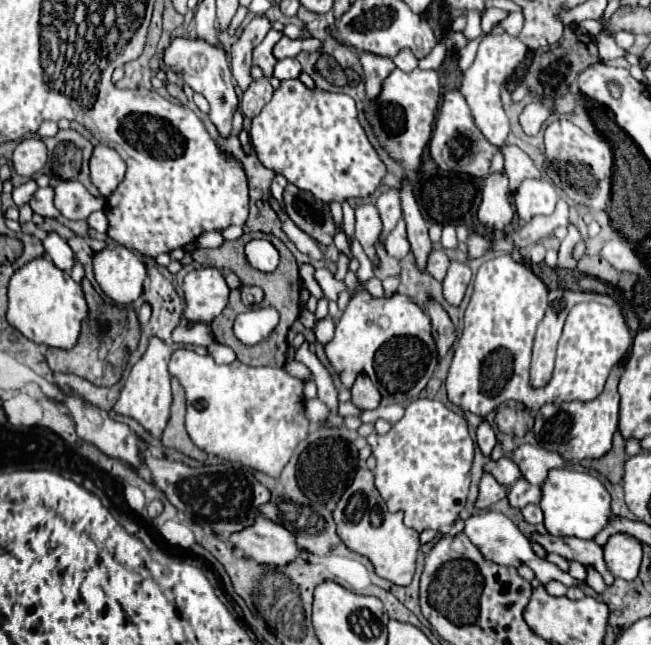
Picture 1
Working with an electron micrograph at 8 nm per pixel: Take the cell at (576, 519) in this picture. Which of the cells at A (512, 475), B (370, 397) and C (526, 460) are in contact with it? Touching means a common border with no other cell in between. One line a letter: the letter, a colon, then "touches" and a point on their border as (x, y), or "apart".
A: apart
B: apart
C: touches (549, 470)

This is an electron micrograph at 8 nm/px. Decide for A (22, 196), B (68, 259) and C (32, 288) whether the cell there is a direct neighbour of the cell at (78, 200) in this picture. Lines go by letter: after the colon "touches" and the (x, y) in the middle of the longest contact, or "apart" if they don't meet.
A: apart
B: apart
C: apart

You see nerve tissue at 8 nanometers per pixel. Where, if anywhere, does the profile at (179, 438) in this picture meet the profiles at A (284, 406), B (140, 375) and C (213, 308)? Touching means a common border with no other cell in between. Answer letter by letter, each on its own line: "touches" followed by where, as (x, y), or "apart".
A: touches (195, 444)
B: touches (170, 408)
C: apart

